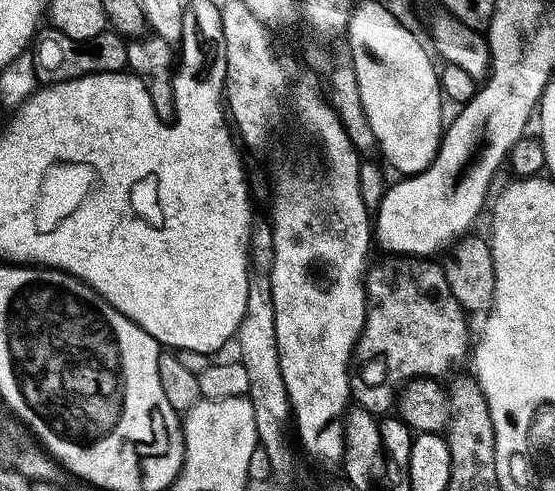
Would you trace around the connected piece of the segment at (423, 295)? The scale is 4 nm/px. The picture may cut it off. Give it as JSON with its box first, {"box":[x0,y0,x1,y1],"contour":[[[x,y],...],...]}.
{"box":[350,257,472,417],"contour":[[[386,257],[383,263],[369,268],[366,281],[366,327],[358,342],[356,366],[352,371],[350,390],[355,404],[363,412],[375,417],[386,417],[395,410],[398,396],[407,383],[415,379],[441,380],[453,367],[469,360],[472,355],[470,323],[460,301],[452,297],[445,266],[438,267],[429,258]]]}

